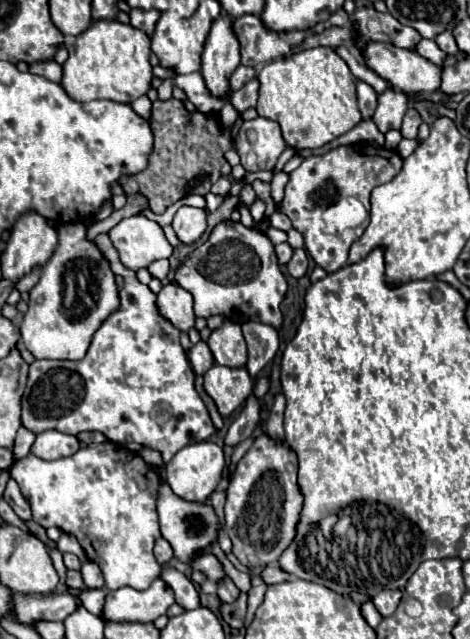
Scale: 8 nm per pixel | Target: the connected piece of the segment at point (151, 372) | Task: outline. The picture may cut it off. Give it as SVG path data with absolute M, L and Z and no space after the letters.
M101 234L95 238L95 242L105 254L105 258L109 260L111 270L115 274L123 274L125 278L125 286L119 292L121 306L95 332L85 358L77 362L35 360L29 366L29 380L23 394L21 422L33 434L39 434L45 430L59 430L59 432L77 436L79 432L97 430L97 432L103 432L113 442L121 442L121 444L137 442L137 444L161 450L163 460L169 462L173 454L179 452L183 446L191 442L207 440L215 432L215 426L211 422L207 406L203 404L201 396L195 390L195 374L191 370L185 350L179 344L179 330L175 330L175 326L171 326L171 322L167 322L167 318L159 314L159 308L155 304L157 296L149 290L149 286L137 280L133 270L127 270L119 262L119 254L115 246L111 244L109 236Z

